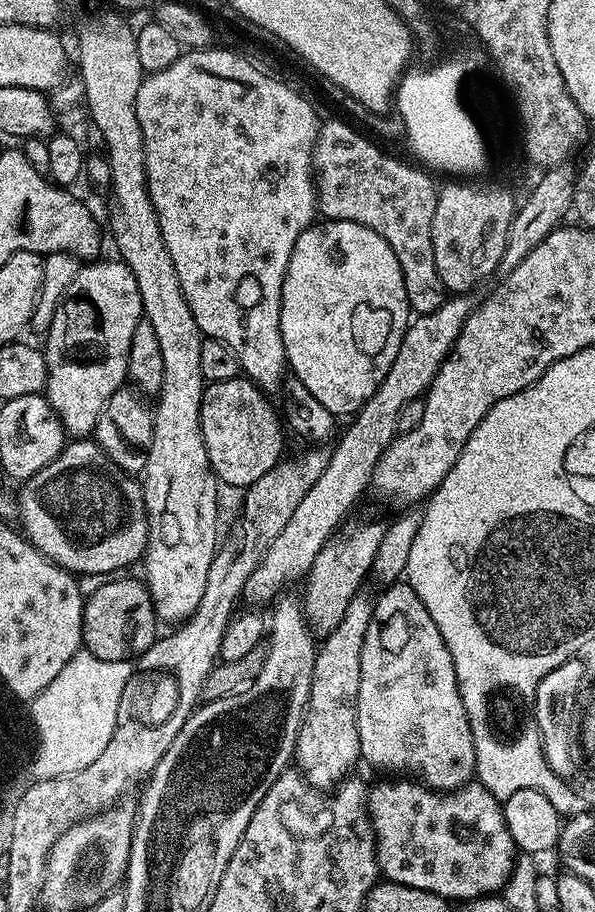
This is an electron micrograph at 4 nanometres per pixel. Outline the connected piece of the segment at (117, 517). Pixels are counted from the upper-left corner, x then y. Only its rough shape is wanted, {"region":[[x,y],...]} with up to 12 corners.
{"region":[[95,439],[19,485],[18,524],[104,578],[148,548],[141,481]]}

